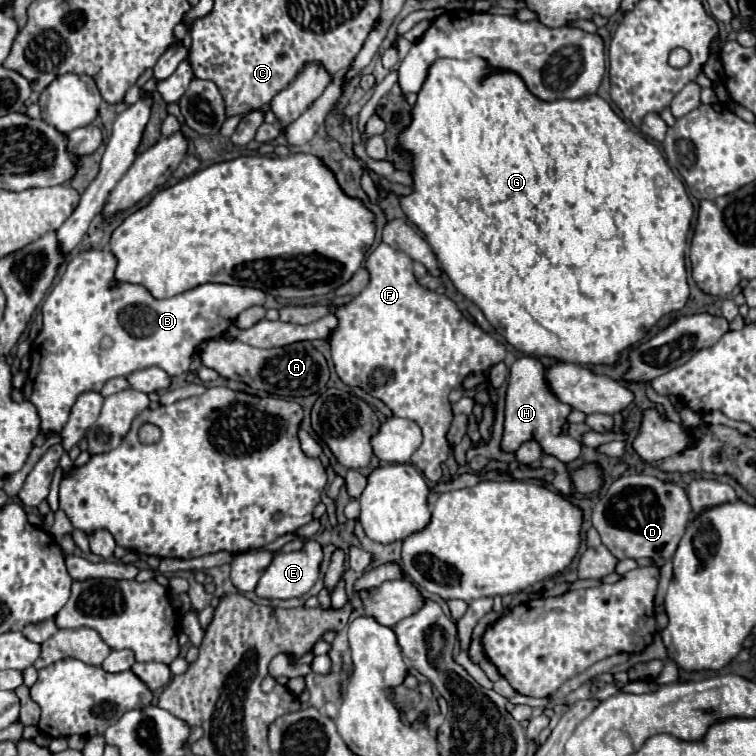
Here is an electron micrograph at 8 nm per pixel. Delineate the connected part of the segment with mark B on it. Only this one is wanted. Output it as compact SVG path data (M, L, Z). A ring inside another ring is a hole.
M80 251L68 261L60 281L50 289L42 305L44 325L32 341L30 369L22 387L24 401L30 401L38 411L40 433L60 433L78 395L82 395L84 391L100 391L112 377L128 377L130 373L148 367L160 367L170 377L186 373L192 361L192 353L200 343L224 335L244 309L262 305L266 297L264 291L254 287L204 283L168 299L154 299L142 285L120 285L114 279L114 269L116 257L110 251Z

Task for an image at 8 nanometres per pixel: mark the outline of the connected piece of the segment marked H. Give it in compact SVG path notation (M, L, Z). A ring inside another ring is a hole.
M518 357L510 367L508 391L506 391L506 423L504 423L504 439L502 447L506 451L516 451L524 441L536 439L544 453L554 455L562 463L572 463L578 455L582 445L572 439L570 435L562 435L560 427L566 423L572 407L562 403L550 389L546 381L546 369L536 357Z

